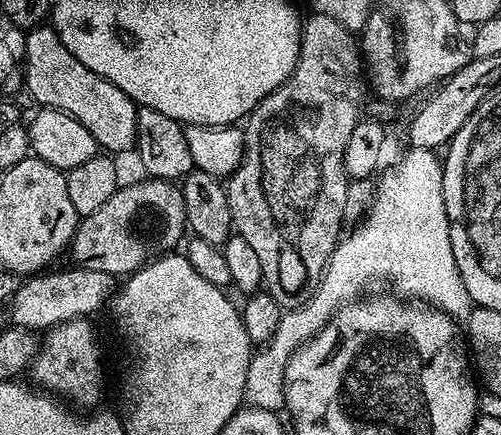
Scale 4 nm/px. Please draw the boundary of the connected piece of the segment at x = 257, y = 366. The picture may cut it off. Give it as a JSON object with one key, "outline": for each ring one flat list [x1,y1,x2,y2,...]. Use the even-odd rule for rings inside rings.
{"outline":[[434,151,407,152,399,163,387,166,377,176,378,188,366,220,339,242,314,296,304,305,289,308,276,325,276,333,251,354,246,378,249,406,281,412,286,406,284,373,292,353,320,333,339,307,365,296,373,283,394,283,393,290,399,296,436,307,451,317,470,314,470,294,464,289,464,277,452,255,450,222,444,209,443,160,437,159]]}

